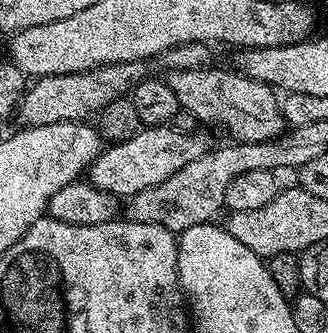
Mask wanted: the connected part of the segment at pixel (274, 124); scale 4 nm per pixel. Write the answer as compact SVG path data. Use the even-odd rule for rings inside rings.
M204 67L201 69L173 69L165 80L177 95L182 112L193 114L204 126L216 125L228 133L232 142L261 143L274 141L285 132L281 101L276 90L265 82L246 77L245 74L227 69Z

